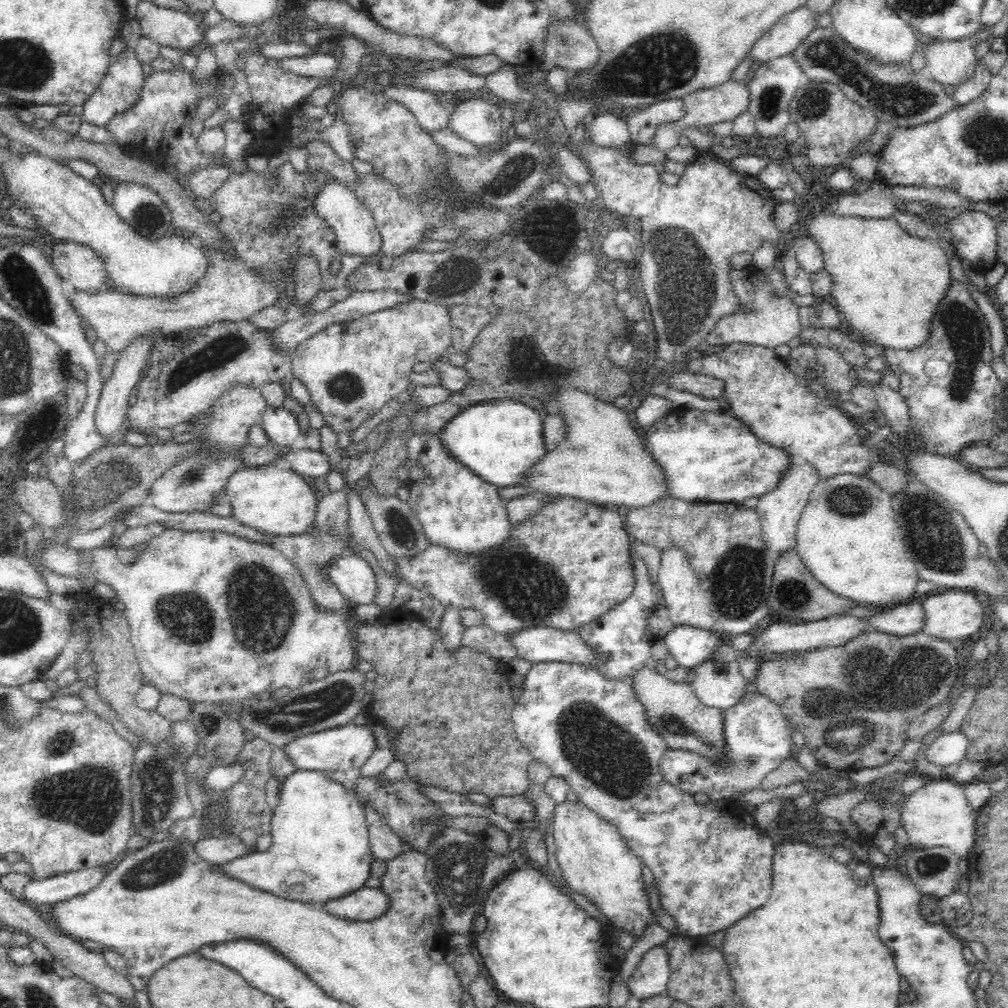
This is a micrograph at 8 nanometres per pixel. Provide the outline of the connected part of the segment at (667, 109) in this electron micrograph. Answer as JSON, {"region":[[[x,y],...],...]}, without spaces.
{"region":[[[669,98],[634,109],[634,114],[625,114],[632,144],[648,145],[656,128],[664,123],[674,122],[684,114],[681,98]]]}

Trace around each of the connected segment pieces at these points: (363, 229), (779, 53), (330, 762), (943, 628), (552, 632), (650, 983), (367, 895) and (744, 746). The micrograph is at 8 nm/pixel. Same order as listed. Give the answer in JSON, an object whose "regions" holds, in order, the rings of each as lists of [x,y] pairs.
{"regions":[[[[332,177],[326,180],[318,194],[314,196],[314,213],[322,217],[335,232],[338,250],[348,254],[359,254],[360,256],[372,257],[380,252],[382,237],[376,226],[374,217],[370,211],[358,200],[353,190],[346,182],[340,182]]],[[[806,5],[785,14],[769,31],[762,34],[748,50],[746,57],[757,64],[790,55],[791,52],[816,28],[816,17]]],[[[353,722],[341,727],[329,728],[320,732],[313,732],[310,735],[295,737],[292,743],[281,747],[281,750],[290,758],[297,770],[324,771],[326,774],[349,769],[360,769],[368,758],[375,752],[375,738],[372,731],[365,725],[357,726]]],[[[946,590],[933,592],[920,599],[922,606],[922,623],[919,632],[934,636],[938,639],[952,642],[958,638],[966,638],[977,634],[982,624],[984,599],[975,593],[964,590]]],[[[532,626],[514,634],[504,634],[514,645],[518,657],[532,664],[568,662],[593,666],[594,651],[571,630],[548,626]]],[[[663,943],[656,944],[642,955],[636,970],[628,979],[633,1002],[650,998],[654,994],[666,994],[669,978],[669,952]]],[[[360,888],[355,892],[324,902],[322,909],[346,920],[374,920],[388,910],[388,899],[380,888]]],[[[758,692],[744,693],[734,706],[722,712],[726,749],[718,759],[694,751],[668,749],[659,768],[664,781],[692,796],[706,793],[709,800],[734,799],[760,788],[762,780],[790,758],[792,728],[780,709]]]]}

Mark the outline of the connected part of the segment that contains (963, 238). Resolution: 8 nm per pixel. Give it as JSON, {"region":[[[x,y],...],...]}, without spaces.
{"region":[[[974,207],[974,210],[970,208],[970,211],[962,213],[952,220],[944,219],[943,222],[952,233],[952,236],[956,238],[958,254],[966,262],[970,262],[974,271],[981,275],[986,274],[997,264],[997,230],[995,218],[984,214],[984,212],[977,211]]]}

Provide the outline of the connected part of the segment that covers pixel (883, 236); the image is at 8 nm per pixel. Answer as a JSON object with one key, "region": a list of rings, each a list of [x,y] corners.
{"region":[[[829,210],[813,216],[805,227],[805,234],[812,237],[822,251],[823,269],[832,278],[831,301],[851,334],[898,350],[912,350],[924,344],[931,334],[932,315],[951,284],[950,257],[936,240],[908,234],[893,216],[887,219],[838,216]]]}

